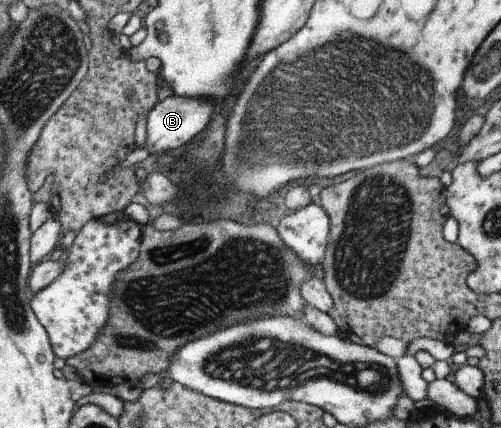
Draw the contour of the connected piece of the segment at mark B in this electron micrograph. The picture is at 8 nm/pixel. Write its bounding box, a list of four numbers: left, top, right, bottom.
[144,96,214,155]

